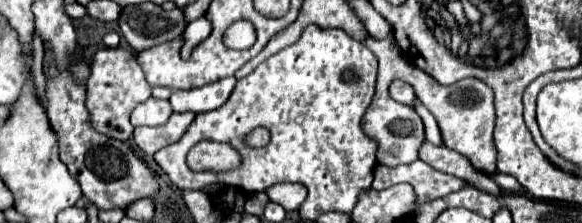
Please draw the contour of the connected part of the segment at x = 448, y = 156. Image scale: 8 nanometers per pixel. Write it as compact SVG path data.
M427 140L421 144L419 148L419 158L423 162L427 162L429 166L441 170L441 172L447 172L447 174L453 174L457 178L463 178L463 180L473 180L475 184L479 184L479 188L487 194L493 194L493 196L501 196L501 188L485 174L481 174L479 170L475 170L471 166L471 162L461 156L459 152L453 152L445 146L433 146L429 144Z

